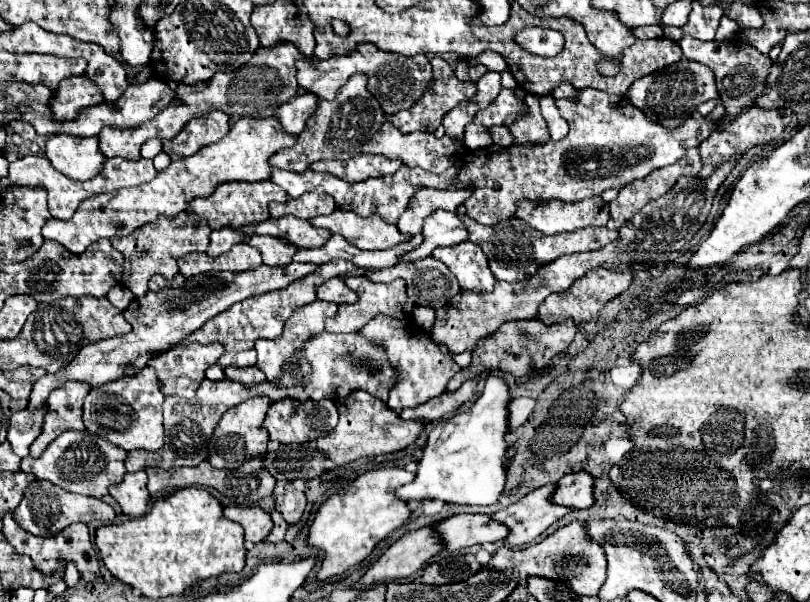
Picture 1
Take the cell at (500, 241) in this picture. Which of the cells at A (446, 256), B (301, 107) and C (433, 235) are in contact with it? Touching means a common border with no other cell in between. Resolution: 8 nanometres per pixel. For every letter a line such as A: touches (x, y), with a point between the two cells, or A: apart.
A: touches (485, 257)
B: apart
C: touches (464, 224)

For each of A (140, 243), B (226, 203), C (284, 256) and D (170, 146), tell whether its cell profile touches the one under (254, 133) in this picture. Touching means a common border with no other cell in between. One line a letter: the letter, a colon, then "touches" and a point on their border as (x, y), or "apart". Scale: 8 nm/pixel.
A: touches (154, 221)
B: touches (224, 183)
C: apart
D: touches (201, 148)

